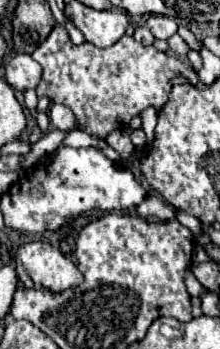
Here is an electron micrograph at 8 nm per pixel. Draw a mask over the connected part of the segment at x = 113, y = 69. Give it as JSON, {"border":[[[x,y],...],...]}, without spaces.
{"border":[[[54,25],[48,39],[32,53],[32,57],[44,69],[42,81],[36,87],[38,97],[48,97],[52,103],[62,103],[62,105],[70,107],[76,115],[78,129],[86,131],[88,135],[98,137],[98,139],[106,139],[116,129],[126,129],[128,123],[132,121],[132,117],[140,117],[140,113],[146,107],[154,107],[156,111],[160,111],[168,103],[168,95],[170,95],[174,77],[182,75],[188,79],[190,85],[198,85],[198,73],[188,63],[178,59],[174,53],[162,53],[154,47],[144,47],[138,41],[134,41],[134,37],[130,37],[130,35],[124,35],[114,45],[100,49],[100,47],[94,47],[92,43],[72,45],[66,29],[62,25]]]}

